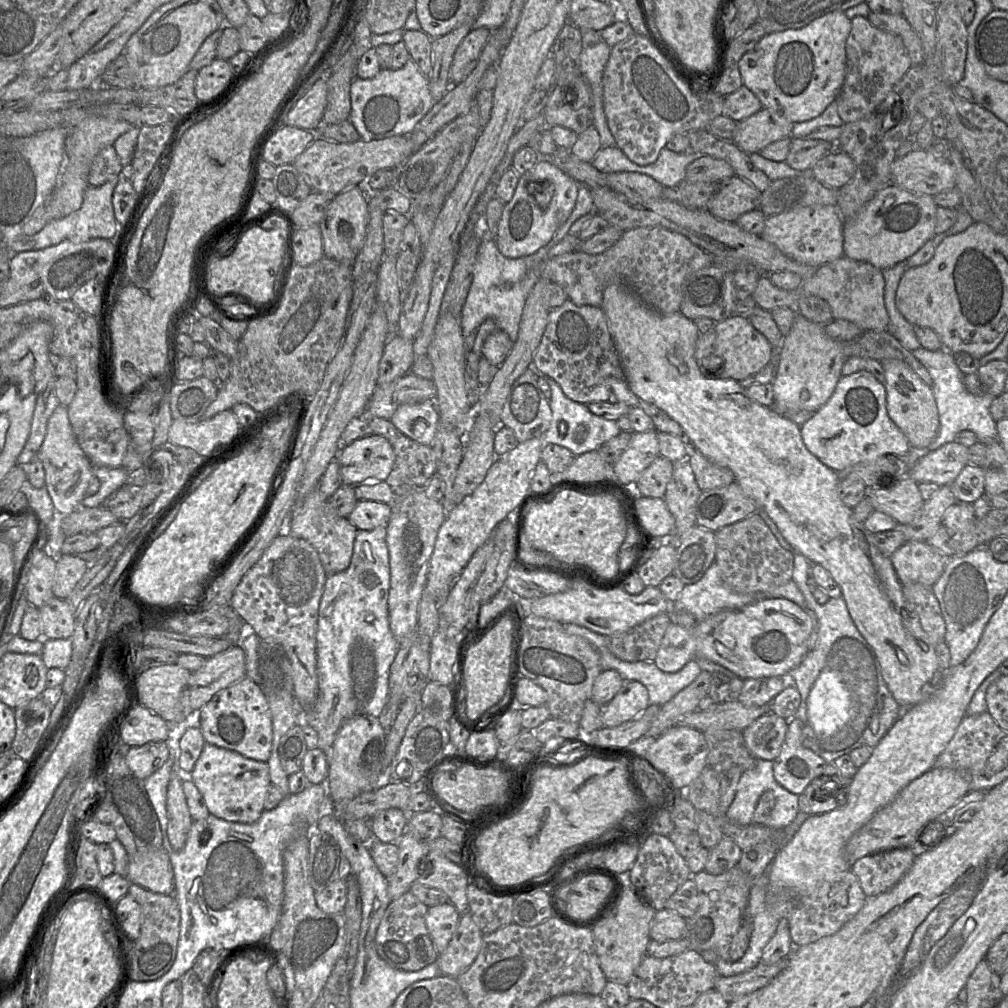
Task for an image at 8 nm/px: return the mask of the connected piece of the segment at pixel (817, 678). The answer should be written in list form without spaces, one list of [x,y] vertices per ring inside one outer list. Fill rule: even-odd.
[[[763,511],[756,512],[769,527],[779,544],[794,557],[794,569],[792,581],[802,592],[807,607],[811,609],[818,622],[818,636],[815,645],[808,651],[802,662],[787,675],[787,682],[792,683],[800,693],[800,705],[795,714],[802,723],[802,744],[805,748],[823,758],[827,764],[849,754],[859,747],[874,748],[901,716],[902,708],[889,691],[877,661],[876,654],[871,645],[860,634],[853,623],[846,602],[842,597],[830,598],[825,604],[819,604],[807,586],[807,578],[810,575],[809,560],[795,550],[781,535],[775,523]]]

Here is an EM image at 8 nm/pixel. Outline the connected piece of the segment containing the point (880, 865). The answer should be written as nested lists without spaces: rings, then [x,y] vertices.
[[[909,847],[880,851],[858,859],[851,870],[864,894],[875,896],[895,886],[912,867],[915,857]]]

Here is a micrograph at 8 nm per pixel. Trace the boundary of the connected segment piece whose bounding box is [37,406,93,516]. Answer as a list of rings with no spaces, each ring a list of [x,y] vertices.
[[[58,406],[50,416],[44,441],[37,452],[44,472],[45,485],[58,516],[65,516],[81,508],[81,501],[93,476],[93,465],[80,448],[71,429],[67,410]]]

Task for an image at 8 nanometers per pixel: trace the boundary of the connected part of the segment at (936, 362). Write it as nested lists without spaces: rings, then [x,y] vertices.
[[[920,347],[911,352],[927,369],[932,378],[933,383],[931,388],[938,408],[940,429],[937,437],[928,447],[910,449],[904,457],[909,466],[911,467],[911,465],[915,464],[920,458],[936,450],[940,446],[955,441],[957,434],[963,430],[974,432],[978,441],[982,443],[990,443],[998,440],[997,422],[990,414],[990,405],[994,397],[986,393],[982,395],[973,395],[966,390],[962,381],[964,373],[962,373],[957,366],[953,354],[944,348],[931,351]]]

